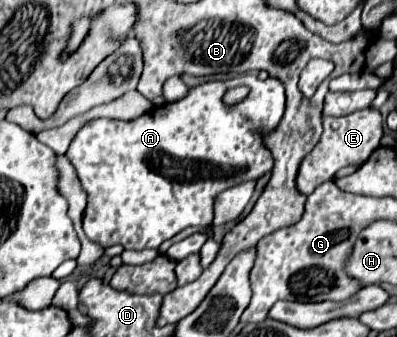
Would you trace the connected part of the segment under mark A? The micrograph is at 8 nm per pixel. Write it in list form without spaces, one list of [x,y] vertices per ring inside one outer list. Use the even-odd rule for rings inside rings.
[[[230,72],[213,77],[200,87],[192,87],[182,101],[166,103],[134,121],[96,119],[80,129],[68,149],[68,159],[88,191],[88,207],[82,227],[90,241],[104,249],[112,245],[122,245],[124,249],[160,247],[186,227],[210,225],[218,193],[244,181],[260,179],[272,169],[272,153],[264,149],[260,137],[268,129],[274,129],[284,113],[286,95],[282,81],[274,77],[262,81],[256,77],[256,72]],[[237,86],[250,87],[250,93],[242,103],[232,105],[230,109],[222,103],[222,95],[226,89]]]

